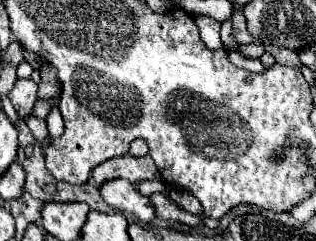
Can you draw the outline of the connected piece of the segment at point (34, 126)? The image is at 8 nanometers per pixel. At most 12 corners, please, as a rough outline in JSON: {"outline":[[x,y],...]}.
{"outline":[[27,117],[25,123],[39,143],[49,135],[45,121]]}

